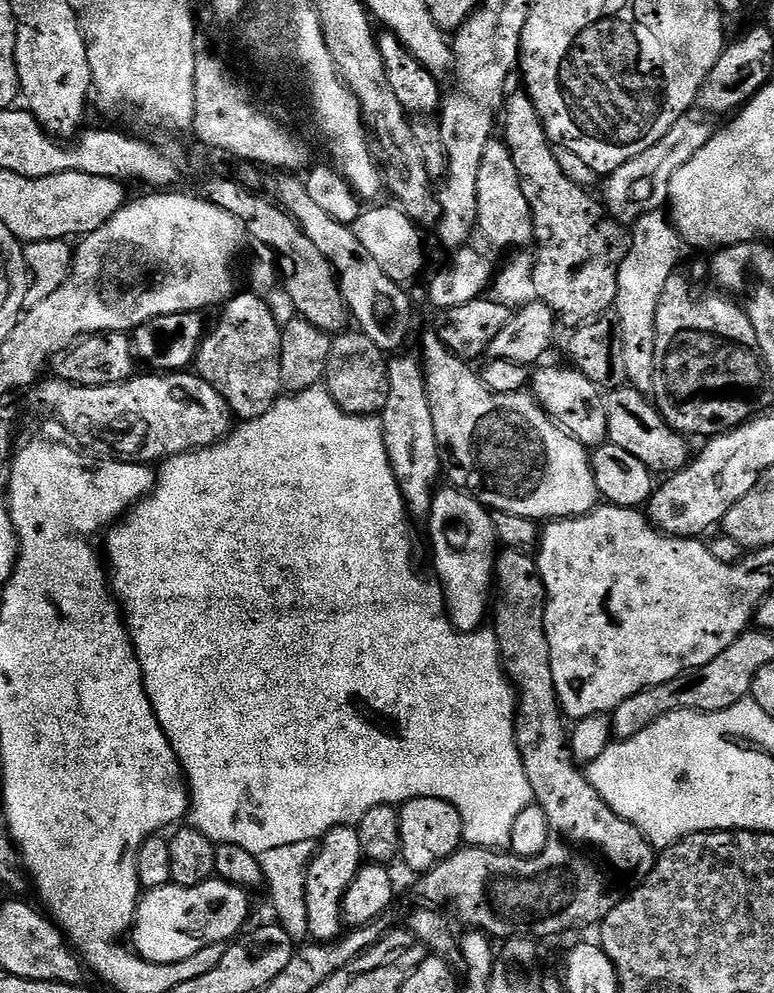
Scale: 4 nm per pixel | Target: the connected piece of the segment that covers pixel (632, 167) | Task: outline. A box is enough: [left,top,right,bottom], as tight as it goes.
[600,114,718,226]

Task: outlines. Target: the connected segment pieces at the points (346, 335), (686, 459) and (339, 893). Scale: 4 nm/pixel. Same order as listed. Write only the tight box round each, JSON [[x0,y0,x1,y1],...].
[[326,330,390,416],[606,386,690,474],[306,826,365,942]]

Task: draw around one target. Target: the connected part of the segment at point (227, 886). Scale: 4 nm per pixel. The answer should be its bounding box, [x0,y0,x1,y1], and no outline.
[132,878,250,965]

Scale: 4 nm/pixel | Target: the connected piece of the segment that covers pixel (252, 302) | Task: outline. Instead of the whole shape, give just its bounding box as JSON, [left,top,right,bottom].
[196,292,282,421]

